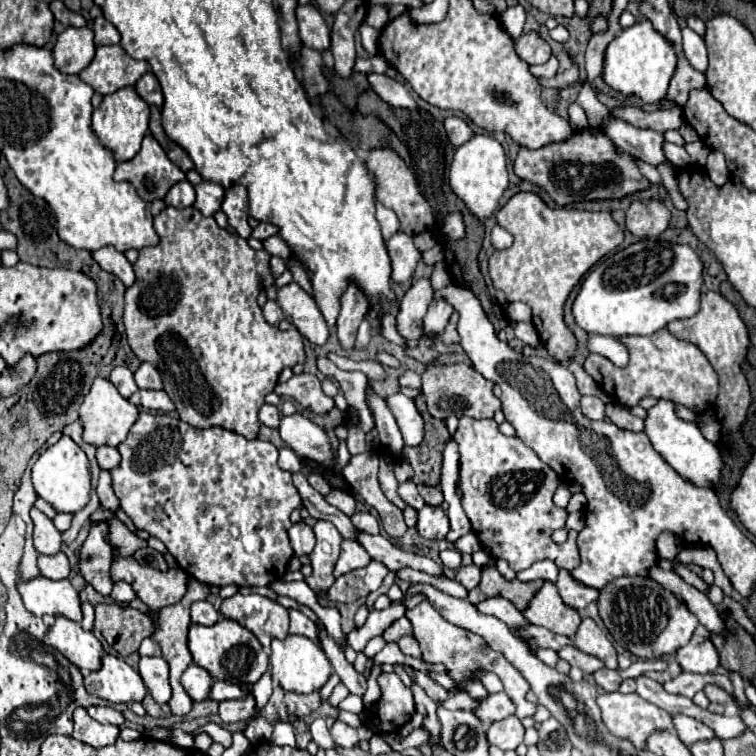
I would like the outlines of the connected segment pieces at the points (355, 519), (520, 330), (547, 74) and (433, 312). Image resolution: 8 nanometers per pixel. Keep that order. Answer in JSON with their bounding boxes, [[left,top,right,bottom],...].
[[351,512,379,534],[515,322,537,346],[531,56,559,78],[425,298,453,336]]

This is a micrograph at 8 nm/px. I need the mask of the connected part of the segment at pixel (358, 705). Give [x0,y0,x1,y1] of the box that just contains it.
[338,697,364,713]

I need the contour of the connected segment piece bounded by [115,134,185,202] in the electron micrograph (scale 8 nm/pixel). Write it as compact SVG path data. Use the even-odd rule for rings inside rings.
M147 134L137 156L117 164L115 180L133 184L145 202L153 202L163 200L173 184L185 180L185 172L173 164L159 142Z

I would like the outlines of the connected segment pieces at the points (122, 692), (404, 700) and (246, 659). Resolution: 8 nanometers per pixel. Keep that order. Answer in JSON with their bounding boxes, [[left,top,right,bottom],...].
[[85,654,147,704],[367,672,415,734],[187,616,269,684]]

